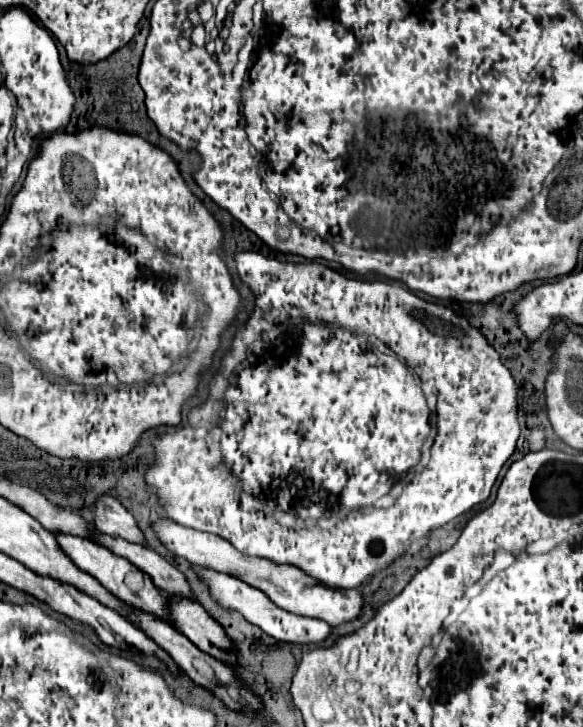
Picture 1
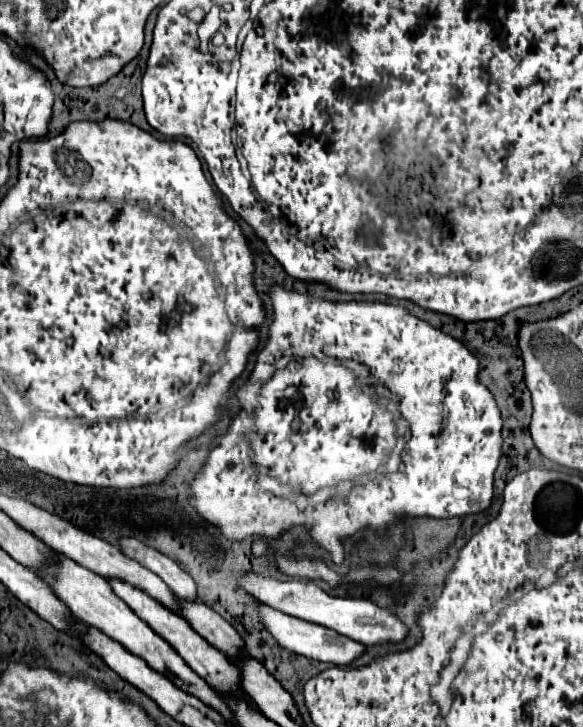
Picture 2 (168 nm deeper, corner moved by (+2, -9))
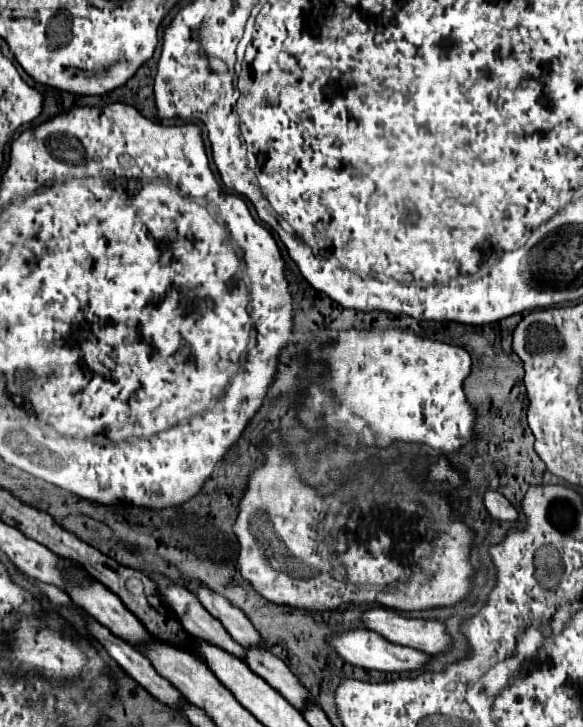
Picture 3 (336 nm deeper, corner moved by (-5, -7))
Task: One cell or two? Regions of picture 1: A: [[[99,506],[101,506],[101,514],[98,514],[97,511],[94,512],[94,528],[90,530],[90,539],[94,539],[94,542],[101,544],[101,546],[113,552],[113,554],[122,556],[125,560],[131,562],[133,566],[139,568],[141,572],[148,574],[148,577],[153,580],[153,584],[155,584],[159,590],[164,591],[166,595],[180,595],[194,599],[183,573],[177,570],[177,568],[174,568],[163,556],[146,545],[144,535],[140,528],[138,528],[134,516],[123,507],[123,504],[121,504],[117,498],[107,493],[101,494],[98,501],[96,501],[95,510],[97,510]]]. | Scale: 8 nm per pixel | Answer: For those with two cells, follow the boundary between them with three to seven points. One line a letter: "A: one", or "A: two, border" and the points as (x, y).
A: two, border (94, 528), (100, 532), (120, 536), (129, 541), (145, 545)

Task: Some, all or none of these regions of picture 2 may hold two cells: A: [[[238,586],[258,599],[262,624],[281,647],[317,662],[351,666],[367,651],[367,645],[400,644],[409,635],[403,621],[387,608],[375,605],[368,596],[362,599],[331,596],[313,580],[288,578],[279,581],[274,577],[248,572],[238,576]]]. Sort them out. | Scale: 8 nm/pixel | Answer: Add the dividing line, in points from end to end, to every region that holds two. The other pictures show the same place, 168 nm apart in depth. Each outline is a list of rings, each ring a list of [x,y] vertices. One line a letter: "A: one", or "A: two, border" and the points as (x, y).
A: two, border (260, 605), (267, 604), (291, 616), (322, 624), (361, 642), (365, 646)

